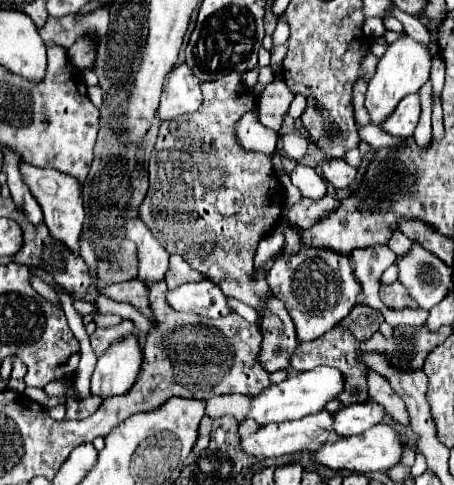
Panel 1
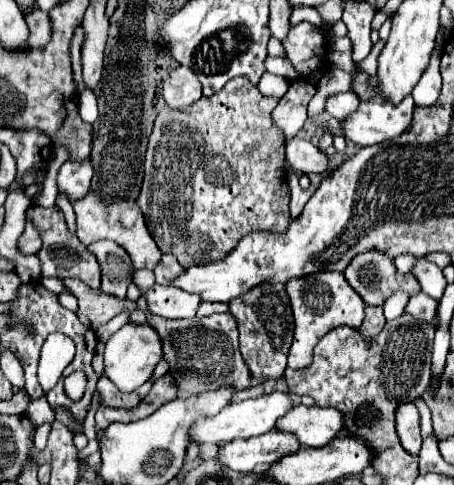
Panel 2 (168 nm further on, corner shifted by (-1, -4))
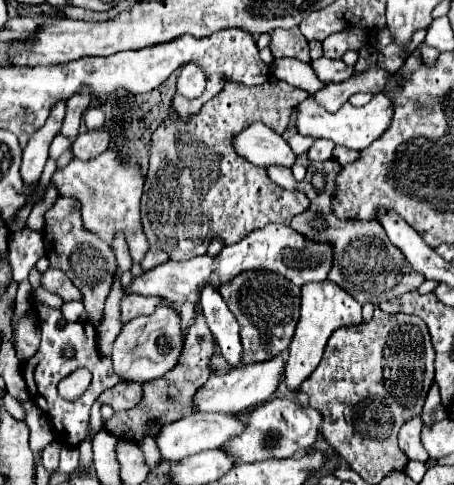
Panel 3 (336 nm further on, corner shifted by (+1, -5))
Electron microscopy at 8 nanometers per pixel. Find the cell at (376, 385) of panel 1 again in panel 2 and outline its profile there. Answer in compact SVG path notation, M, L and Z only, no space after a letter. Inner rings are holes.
M400 403L400 407L396 407L396 433L402 447L408 453L418 455L422 437L420 437L420 415L414 403Z

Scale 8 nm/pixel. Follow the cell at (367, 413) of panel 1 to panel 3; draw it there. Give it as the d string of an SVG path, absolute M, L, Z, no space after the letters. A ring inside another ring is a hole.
M274 398L248 412L242 422L246 422L246 430L238 438L230 438L224 450L234 462L262 462L266 458L302 458L320 432L322 414L310 406L302 408L294 400Z

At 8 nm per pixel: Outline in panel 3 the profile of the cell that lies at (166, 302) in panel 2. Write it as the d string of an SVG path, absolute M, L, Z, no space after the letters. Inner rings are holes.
M126 294L126 298L122 298L122 302L120 302L120 318L122 318L122 324L130 322L130 320L136 318L136 316L148 316L148 314L152 314L154 308L156 308L160 302L176 308L176 304L170 304L170 302L162 300L162 298Z

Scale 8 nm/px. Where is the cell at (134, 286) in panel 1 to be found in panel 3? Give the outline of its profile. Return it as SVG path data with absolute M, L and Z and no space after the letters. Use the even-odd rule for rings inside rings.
M48 268L44 274L42 274L42 280L40 280L42 288L58 294L64 302L70 302L70 300L80 300L82 294L78 292L78 288L70 282L70 278L66 278L66 274L62 274L62 270L58 268Z

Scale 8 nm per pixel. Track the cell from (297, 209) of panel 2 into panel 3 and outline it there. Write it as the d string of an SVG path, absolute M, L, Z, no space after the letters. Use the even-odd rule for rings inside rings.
M330 158L322 164L310 164L308 166L308 174L302 182L296 182L294 176L292 176L292 170L290 168L284 168L284 166L270 166L268 168L268 176L272 182L276 182L280 188L300 188L308 200L310 200L310 208L304 210L302 214L298 214L294 220L292 220L292 228L296 232L300 232L302 236L308 236L310 240L314 242L326 242L332 246L334 250L334 262L332 262L332 270L328 274L328 280L334 280L338 286L342 286L342 290L346 290L350 296L354 296L360 304L364 302L386 302L390 298L398 298L406 292L412 292L416 290L424 278L410 270L410 264L406 262L404 254L388 242L386 238L386 232L384 228L380 226L380 222L376 220L370 220L370 222L362 222L362 220L340 220L334 210L332 210L332 200L334 200L334 194L336 194L336 176L338 176L338 170L342 170L340 162ZM316 170L324 170L326 172L326 178L328 178L328 184L326 184L326 190L322 194L314 192L314 188L310 186L310 178ZM316 212L322 212L324 218L326 218L326 226L316 232L312 226L310 226L310 220L314 218Z

